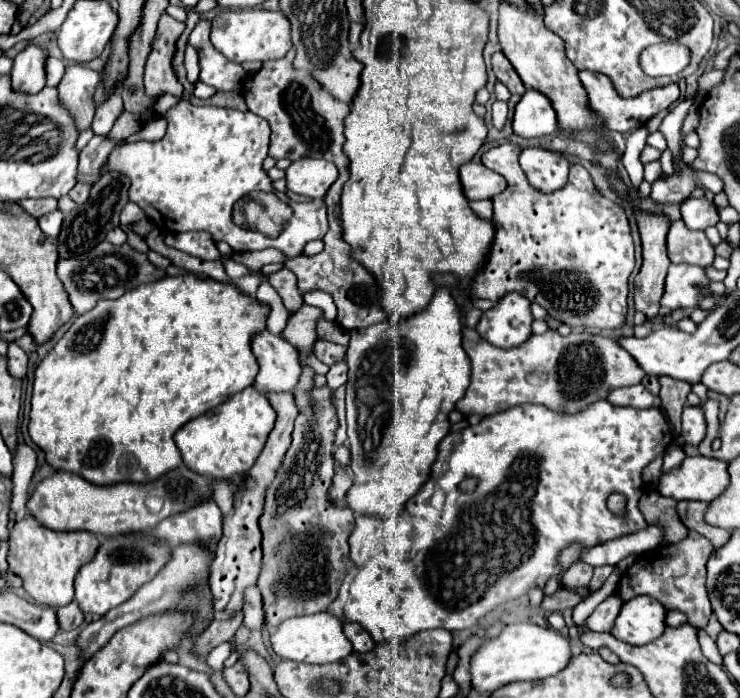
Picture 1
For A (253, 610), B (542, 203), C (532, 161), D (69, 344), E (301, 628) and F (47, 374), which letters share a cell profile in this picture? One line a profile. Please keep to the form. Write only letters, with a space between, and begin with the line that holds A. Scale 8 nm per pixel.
A
B
C
D F
E

